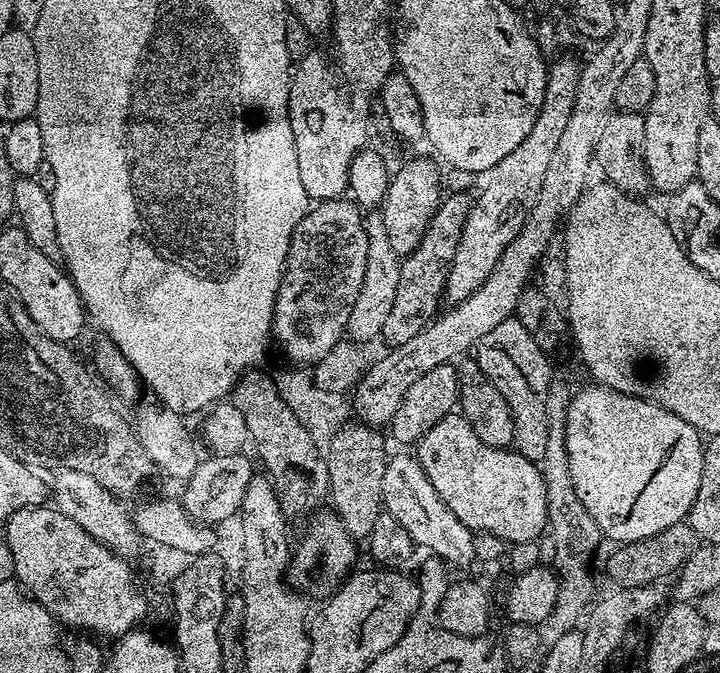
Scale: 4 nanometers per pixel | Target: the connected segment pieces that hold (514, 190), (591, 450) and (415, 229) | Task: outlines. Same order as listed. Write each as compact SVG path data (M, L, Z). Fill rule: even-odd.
M564 56L561 60L556 60L547 65L548 77L546 78L546 90L544 91L544 101L542 110L538 110L538 118L534 118L534 126L530 126L530 134L522 138L521 144L502 162L490 166L490 170L483 173L484 189L477 195L472 202L472 209L462 226L462 238L458 242L458 250L454 254L452 269L448 275L448 285L444 287L444 294L449 305L455 306L461 304L474 290L478 290L490 278L494 266L502 258L506 246L518 238L526 218L530 218L530 210L534 210L534 202L538 202L538 190L542 190L542 181L546 174L546 165L550 162L550 157L554 155L554 149L558 143L558 138L562 130L566 130L566 121L570 116L570 110L574 104L574 98L578 94L578 78L580 77L581 61L571 60Z
M592 382L589 385L589 388L584 388L581 392L577 391L569 402L569 409L566 410L565 446L566 453L569 454L570 477L573 478L574 489L577 491L578 498L582 500L582 504L586 506L586 510L590 512L591 518L594 518L594 522L607 539L609 536L610 539L616 540L612 542L620 544L650 538L650 534L658 534L658 530L666 530L666 526L681 523L687 517L694 498L698 494L698 482L702 482L704 445L701 433L697 432L694 426L690 426L690 422L682 422L682 418L678 418L678 414L670 414L670 410L666 410L654 402L630 394L622 394L604 384Z
M408 160L397 172L395 169L388 181L384 203L378 209L382 223L386 226L386 235L390 238L390 250L394 250L401 258L410 255L418 246L418 242L422 242L422 234L426 234L432 216L442 199L442 172L441 169L436 169L437 161L432 160Z

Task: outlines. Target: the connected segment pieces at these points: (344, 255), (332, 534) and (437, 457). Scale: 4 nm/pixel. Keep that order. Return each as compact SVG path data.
M351 199L322 200L309 207L308 213L292 231L292 241L288 247L288 263L284 276L276 291L276 305L272 315L272 336L274 344L288 360L296 366L315 366L333 350L336 344L345 339L350 310L358 290L362 290L362 278L366 270L366 230L361 209Z
M317 511L311 517L312 525L309 526L304 540L298 541L297 544L295 541L290 552L286 579L297 593L305 597L327 598L331 596L348 579L354 568L352 563L356 560L357 541L347 532L346 526L334 511L324 511Z
M453 414L442 418L422 439L416 441L414 455L426 478L430 478L430 486L438 490L438 498L442 498L442 502L450 506L454 518L472 529L473 533L488 532L509 545L527 540L539 541L545 535L548 526L546 482L543 481L541 469L514 450L486 446L486 442L470 430L470 422L466 422L464 416Z

